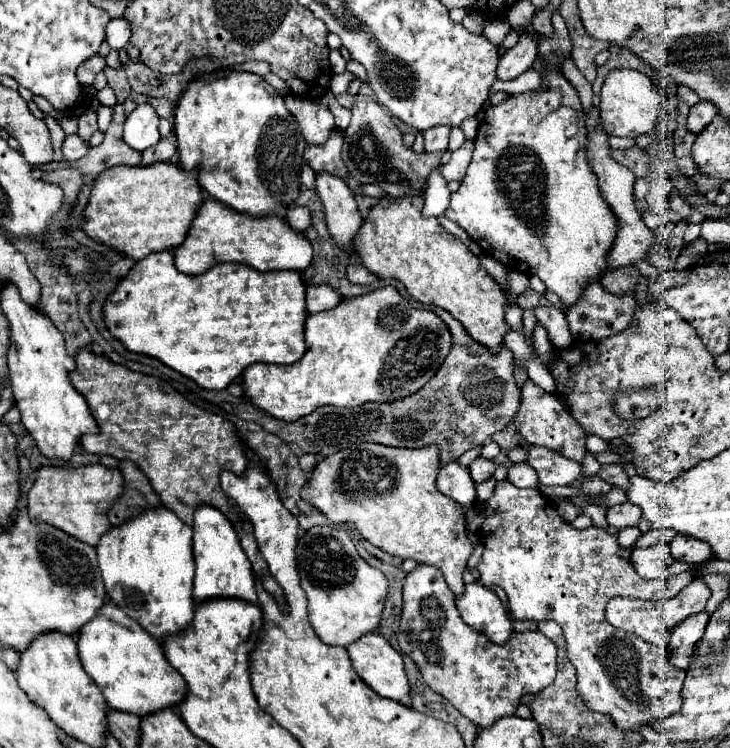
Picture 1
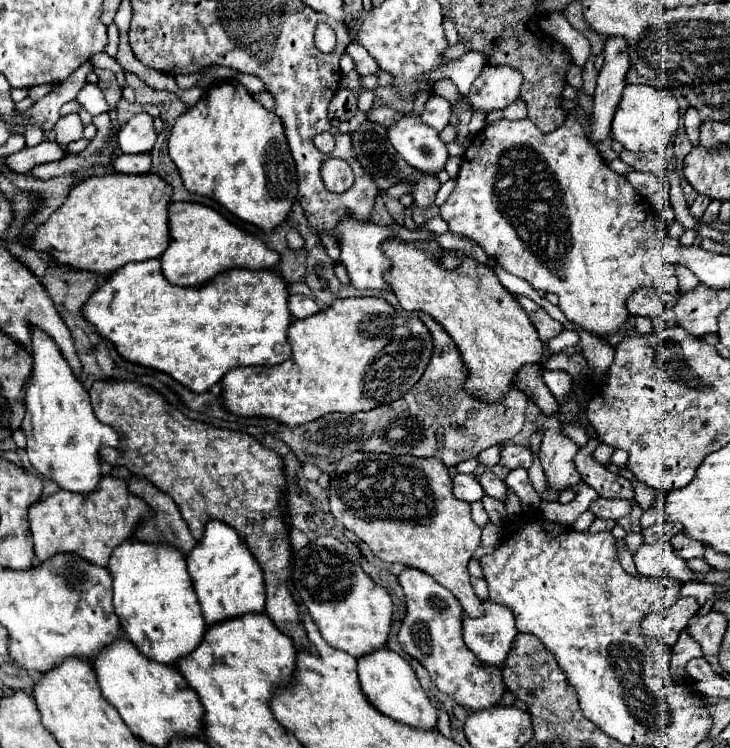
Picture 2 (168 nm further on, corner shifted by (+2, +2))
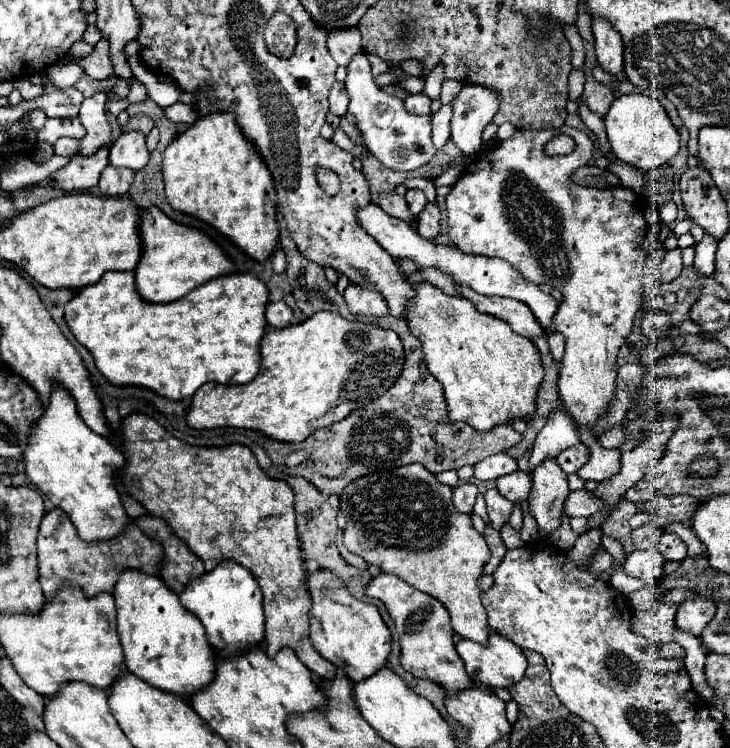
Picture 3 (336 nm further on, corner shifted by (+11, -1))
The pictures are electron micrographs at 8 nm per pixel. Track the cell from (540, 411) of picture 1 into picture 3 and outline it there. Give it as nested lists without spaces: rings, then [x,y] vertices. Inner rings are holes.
[[[546,458],[532,470],[532,492],[528,510],[536,518],[538,528],[546,534],[560,526],[560,512],[568,496],[568,476],[556,464],[556,458]]]

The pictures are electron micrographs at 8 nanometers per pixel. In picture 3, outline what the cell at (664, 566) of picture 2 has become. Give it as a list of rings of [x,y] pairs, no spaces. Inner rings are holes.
[[[634,550],[630,556],[626,556],[624,570],[630,576],[640,578],[646,584],[652,584],[654,580],[658,580],[662,576],[664,558],[658,550],[644,550],[644,552]]]

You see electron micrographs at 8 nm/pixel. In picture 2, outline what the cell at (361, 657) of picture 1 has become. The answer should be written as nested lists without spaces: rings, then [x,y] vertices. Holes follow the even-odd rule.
[[[385,647],[385,649],[379,649],[377,653],[371,653],[369,657],[361,657],[359,681],[365,697],[379,713],[385,713],[387,717],[403,725],[409,725],[413,729],[423,729],[423,731],[437,729],[437,709],[421,689],[411,665],[401,655]]]

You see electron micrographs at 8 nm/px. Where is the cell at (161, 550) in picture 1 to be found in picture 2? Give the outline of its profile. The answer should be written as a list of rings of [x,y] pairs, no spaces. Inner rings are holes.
[[[125,541],[109,559],[113,577],[113,605],[123,631],[141,655],[163,665],[177,665],[185,653],[193,653],[203,641],[207,625],[193,593],[185,557],[171,545]]]

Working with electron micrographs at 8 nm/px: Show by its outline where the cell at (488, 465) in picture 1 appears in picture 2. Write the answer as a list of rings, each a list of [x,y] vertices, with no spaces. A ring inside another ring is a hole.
[[[485,473],[485,475],[479,477],[479,483],[485,489],[485,495],[489,495],[489,497],[493,497],[497,501],[505,501],[507,499],[507,485],[497,475]]]

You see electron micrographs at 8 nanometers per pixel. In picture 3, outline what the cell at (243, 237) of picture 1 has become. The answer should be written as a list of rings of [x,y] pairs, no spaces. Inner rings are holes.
[[[148,208],[142,212],[140,238],[144,254],[136,268],[136,288],[148,302],[178,300],[216,276],[236,272],[234,262],[210,236],[206,236],[200,228],[168,218],[160,208]]]

